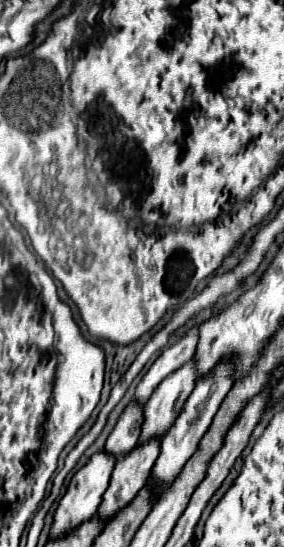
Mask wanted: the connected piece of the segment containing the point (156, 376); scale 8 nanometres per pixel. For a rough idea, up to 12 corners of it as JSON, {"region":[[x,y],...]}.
{"region":[[198,328],[164,348],[136,388],[146,402],[154,388],[198,346]]}

